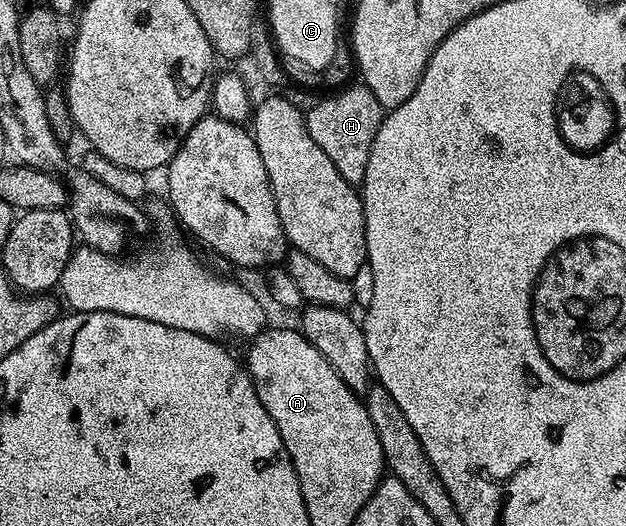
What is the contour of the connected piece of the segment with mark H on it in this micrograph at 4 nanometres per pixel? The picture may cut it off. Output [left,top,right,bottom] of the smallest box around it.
[305,83,385,187]

